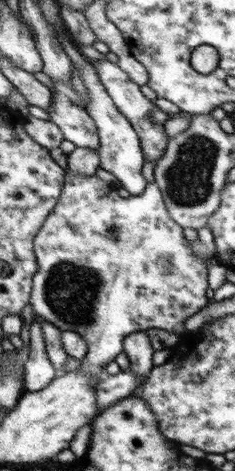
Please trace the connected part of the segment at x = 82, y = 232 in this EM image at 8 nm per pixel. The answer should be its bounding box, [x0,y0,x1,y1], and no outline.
[31,172,209,379]

